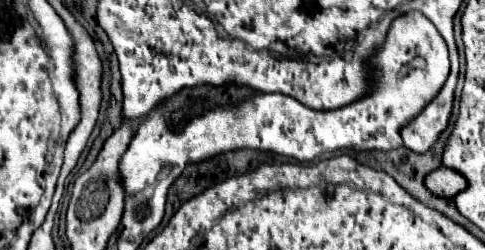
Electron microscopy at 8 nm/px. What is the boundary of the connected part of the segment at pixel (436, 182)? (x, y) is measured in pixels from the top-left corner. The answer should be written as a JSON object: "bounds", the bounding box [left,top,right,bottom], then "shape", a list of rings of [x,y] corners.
{"bounds":[424,166,468,198],"shape":[[[440,166],[438,170],[430,172],[426,176],[424,184],[438,198],[454,198],[458,192],[466,190],[466,186],[468,186],[468,182],[464,180],[464,176],[460,172],[446,168],[446,166]]]}

